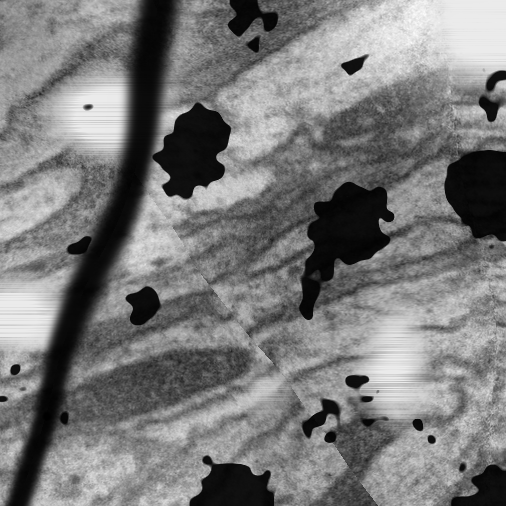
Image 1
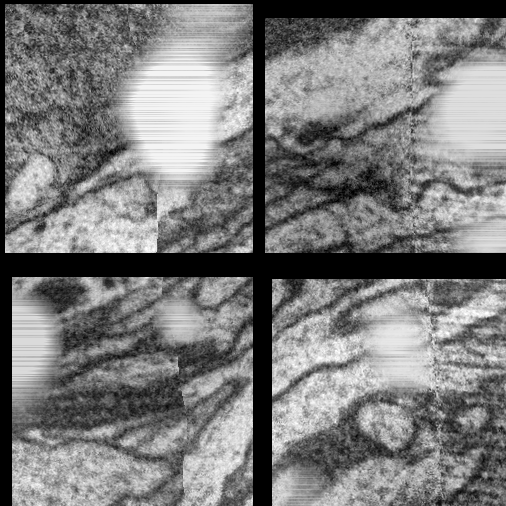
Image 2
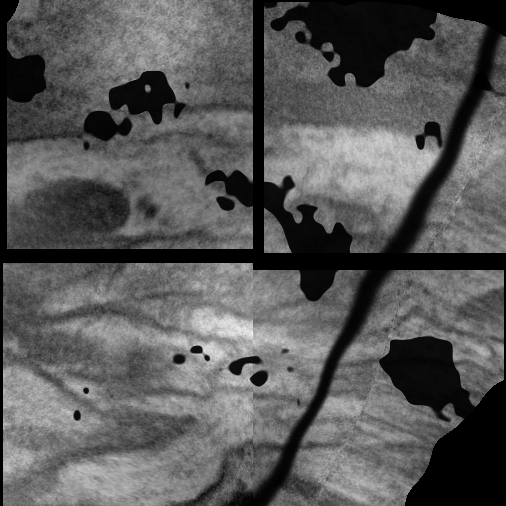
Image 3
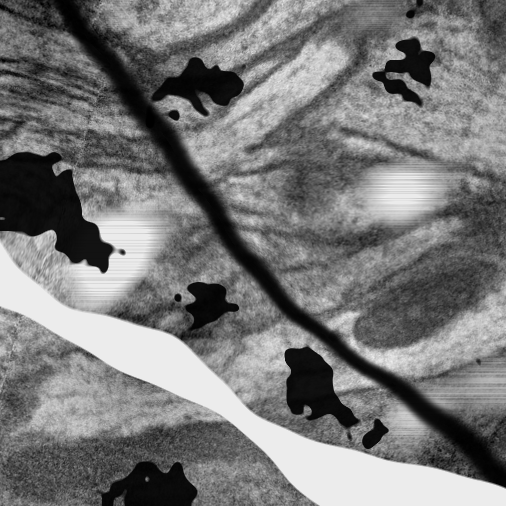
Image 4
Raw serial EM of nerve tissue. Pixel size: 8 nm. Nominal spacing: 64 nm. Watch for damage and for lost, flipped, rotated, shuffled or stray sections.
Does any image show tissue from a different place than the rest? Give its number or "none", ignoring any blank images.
none

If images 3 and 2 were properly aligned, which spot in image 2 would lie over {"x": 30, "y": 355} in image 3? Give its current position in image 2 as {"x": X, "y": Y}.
{"x": 67, "y": 427}

